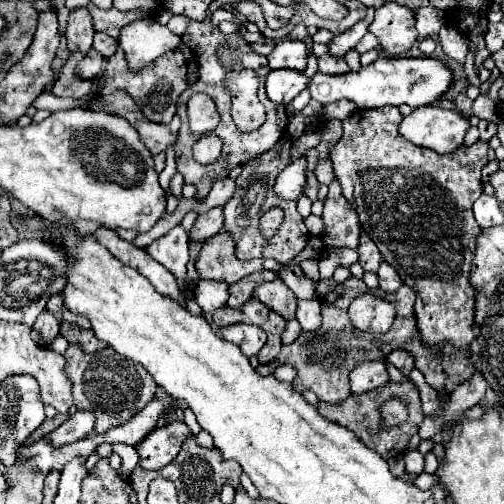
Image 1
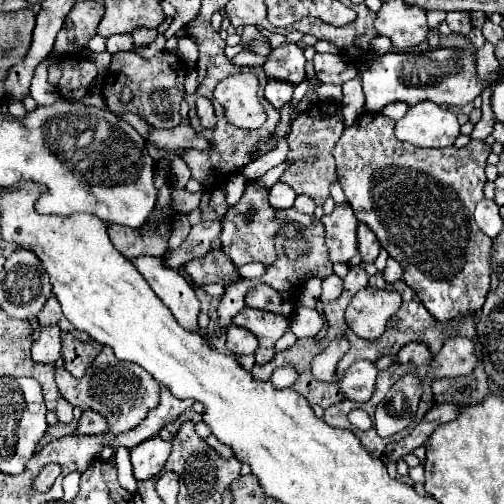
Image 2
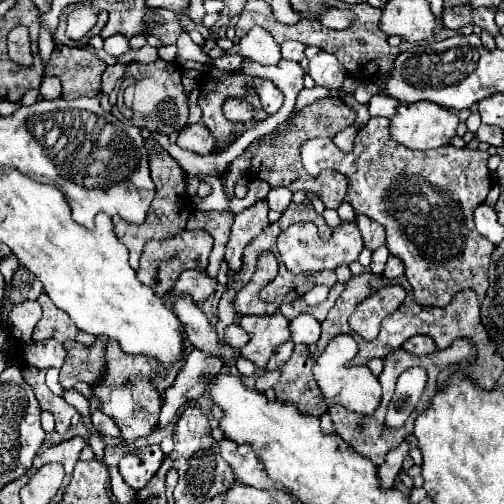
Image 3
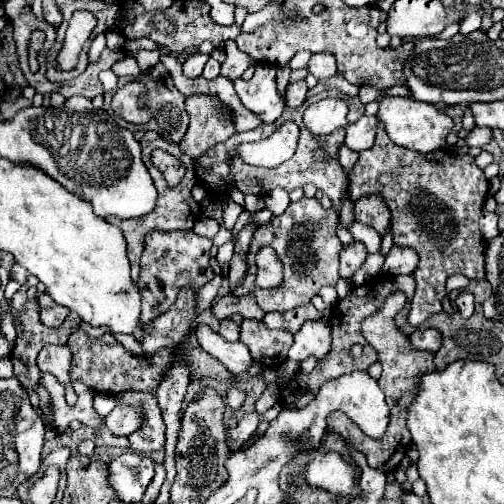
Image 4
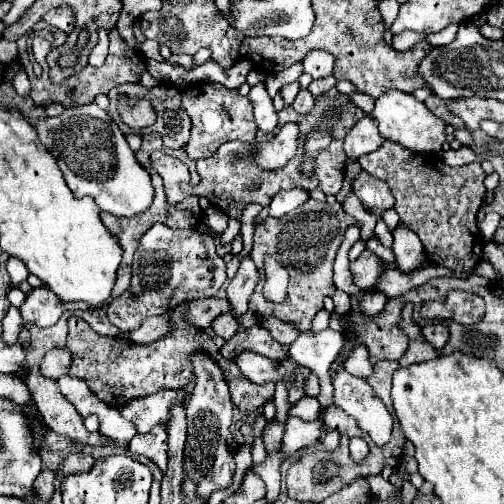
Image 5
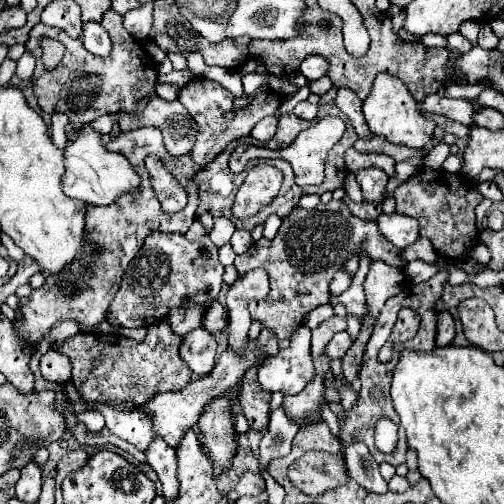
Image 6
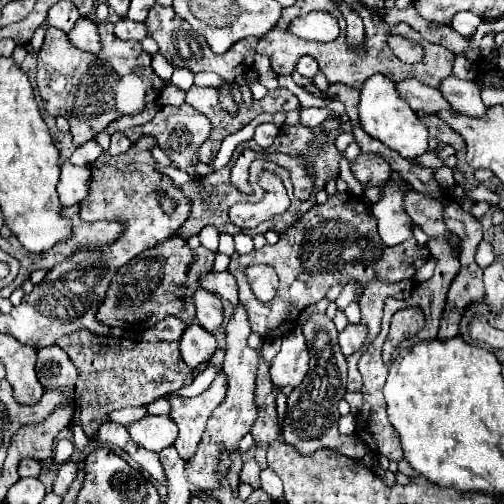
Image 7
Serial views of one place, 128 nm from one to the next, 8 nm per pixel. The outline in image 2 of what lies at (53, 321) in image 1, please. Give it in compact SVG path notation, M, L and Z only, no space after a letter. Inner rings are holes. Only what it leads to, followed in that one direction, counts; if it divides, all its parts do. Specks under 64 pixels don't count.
M38 324L38 328L34 330L32 360L56 362L58 356L60 356L60 328Z

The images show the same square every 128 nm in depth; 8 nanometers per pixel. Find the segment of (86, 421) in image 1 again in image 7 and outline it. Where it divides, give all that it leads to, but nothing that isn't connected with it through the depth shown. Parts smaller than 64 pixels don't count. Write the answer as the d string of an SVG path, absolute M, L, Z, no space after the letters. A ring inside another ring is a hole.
M218 370L214 382L208 390L194 398L182 398L182 396L168 396L170 404L170 420L178 426L178 438L174 442L176 452L182 460L190 460L196 452L196 446L204 434L208 416L216 410L216 406L226 396L228 378L224 370Z

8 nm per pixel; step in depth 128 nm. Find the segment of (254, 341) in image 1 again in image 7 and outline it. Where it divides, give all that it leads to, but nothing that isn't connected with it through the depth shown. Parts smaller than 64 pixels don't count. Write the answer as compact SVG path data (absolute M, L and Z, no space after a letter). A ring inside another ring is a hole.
M200 290L194 296L196 304L196 320L206 328L208 332L214 332L220 328L224 314L222 314L222 300L218 294L212 294L208 290Z

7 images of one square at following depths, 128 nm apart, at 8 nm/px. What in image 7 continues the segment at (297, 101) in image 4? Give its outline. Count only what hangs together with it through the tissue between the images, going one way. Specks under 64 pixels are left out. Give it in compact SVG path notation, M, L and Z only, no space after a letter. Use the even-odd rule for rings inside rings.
M298 108L300 110L300 124L304 124L304 126L320 126L326 118L330 118L330 116L340 116L338 112L334 112L334 110L328 110L328 108Z

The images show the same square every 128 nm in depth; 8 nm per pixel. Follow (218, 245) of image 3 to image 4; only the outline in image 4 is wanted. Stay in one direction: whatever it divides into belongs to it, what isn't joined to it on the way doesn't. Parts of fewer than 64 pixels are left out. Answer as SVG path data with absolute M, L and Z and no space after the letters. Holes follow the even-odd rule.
M214 276L210 282L206 282L206 284L198 290L198 312L212 306L212 300L216 298L216 294L218 294L218 290L220 290L220 282L222 282L222 278L220 278L220 276Z

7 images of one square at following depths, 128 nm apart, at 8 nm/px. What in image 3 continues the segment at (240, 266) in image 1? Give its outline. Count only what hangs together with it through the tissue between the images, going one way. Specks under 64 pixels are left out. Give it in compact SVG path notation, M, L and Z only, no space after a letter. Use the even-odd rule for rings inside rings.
M184 270L176 282L176 292L188 292L192 300L202 302L216 290L216 280L206 270Z

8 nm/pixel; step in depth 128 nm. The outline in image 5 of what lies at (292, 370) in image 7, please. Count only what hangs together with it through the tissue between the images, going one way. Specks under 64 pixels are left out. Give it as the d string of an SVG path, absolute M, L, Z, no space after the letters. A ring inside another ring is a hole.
M322 308L322 310L320 310L316 316L314 316L314 322L312 322L312 330L314 330L314 332L320 332L320 330L328 328L330 316L332 316L332 312L328 312L326 308ZM242 350L240 354L234 356L234 362L236 362L236 366L240 368L240 372L242 372L248 380L252 380L252 382L256 382L256 384L264 384L264 382L268 382L268 380L276 382L276 380L284 378L286 374L296 372L296 382L290 386L292 404L298 402L298 400L304 396L302 382L304 382L304 378L308 376L310 370L304 368L304 366L298 366L298 364L296 364L294 360L290 360L290 358L284 360L284 362L280 362L280 364L276 364L276 362L272 362L272 360L264 358L264 356L260 356L260 354L252 352L252 350Z

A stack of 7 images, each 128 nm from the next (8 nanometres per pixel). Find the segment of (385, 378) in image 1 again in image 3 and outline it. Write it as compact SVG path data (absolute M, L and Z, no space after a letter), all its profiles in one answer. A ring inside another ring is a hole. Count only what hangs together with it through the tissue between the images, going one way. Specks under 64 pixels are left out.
M328 352L320 354L312 366L312 374L314 380L318 382L320 390L324 390L324 396L328 400L328 404L342 404L354 412L360 414L372 414L380 402L380 382L378 378L370 372L368 366L344 366L344 364L336 364L336 360L332 356L328 356Z

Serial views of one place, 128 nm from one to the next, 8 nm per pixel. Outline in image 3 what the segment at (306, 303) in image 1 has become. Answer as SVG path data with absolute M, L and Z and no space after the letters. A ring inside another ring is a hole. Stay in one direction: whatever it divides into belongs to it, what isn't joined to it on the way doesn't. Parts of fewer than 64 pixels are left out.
M300 314L290 322L294 344L314 344L320 338L320 322L312 314Z

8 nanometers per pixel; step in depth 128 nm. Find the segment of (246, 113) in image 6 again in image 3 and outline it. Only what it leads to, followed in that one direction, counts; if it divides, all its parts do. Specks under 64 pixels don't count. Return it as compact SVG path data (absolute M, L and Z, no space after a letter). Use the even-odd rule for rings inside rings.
M202 122L190 124L186 126L180 136L178 136L178 146L196 154L210 154L214 148L214 140L208 132L208 128L204 128Z

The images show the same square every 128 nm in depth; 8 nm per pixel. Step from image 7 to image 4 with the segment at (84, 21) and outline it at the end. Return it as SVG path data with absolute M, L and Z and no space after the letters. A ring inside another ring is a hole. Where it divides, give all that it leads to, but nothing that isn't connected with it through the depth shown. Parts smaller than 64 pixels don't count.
M98 34L92 42L90 42L90 50L88 50L88 58L90 60L98 60L98 56L102 54L102 50L106 48L106 38L104 34Z

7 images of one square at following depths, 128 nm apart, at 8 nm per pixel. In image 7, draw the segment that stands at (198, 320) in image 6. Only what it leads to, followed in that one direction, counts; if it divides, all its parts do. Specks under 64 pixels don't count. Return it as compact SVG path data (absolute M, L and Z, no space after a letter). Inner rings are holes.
M166 316L164 320L160 320L154 328L146 330L142 334L144 340L166 340L166 342L178 342L182 338L182 332L186 330L184 320L178 320L176 316Z

